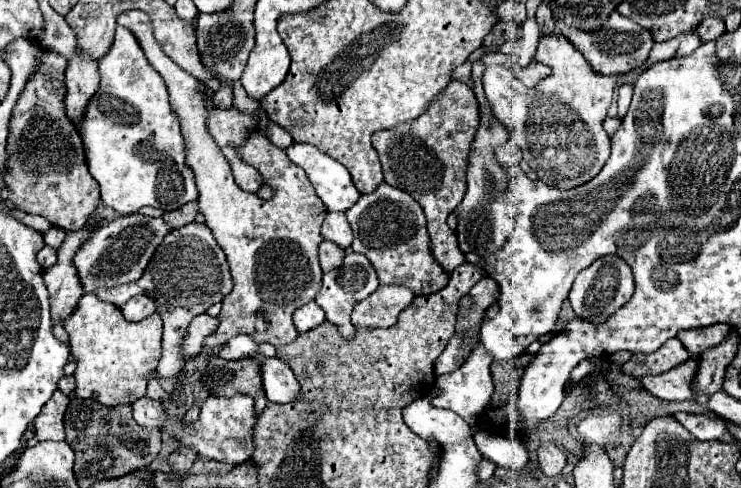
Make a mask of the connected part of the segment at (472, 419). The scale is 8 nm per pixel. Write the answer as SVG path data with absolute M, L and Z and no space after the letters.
M479 343L469 361L465 361L457 371L449 373L449 375L443 375L443 377L437 377L439 383L443 383L443 389L445 393L441 397L433 397L431 399L431 405L437 405L437 407L445 407L445 409L453 409L457 413L461 413L461 419L465 419L469 425L477 423L477 415L489 405L491 401L491 395L493 395L493 381L491 381L491 375L489 375L489 365L491 365L493 357L485 351L485 347Z

